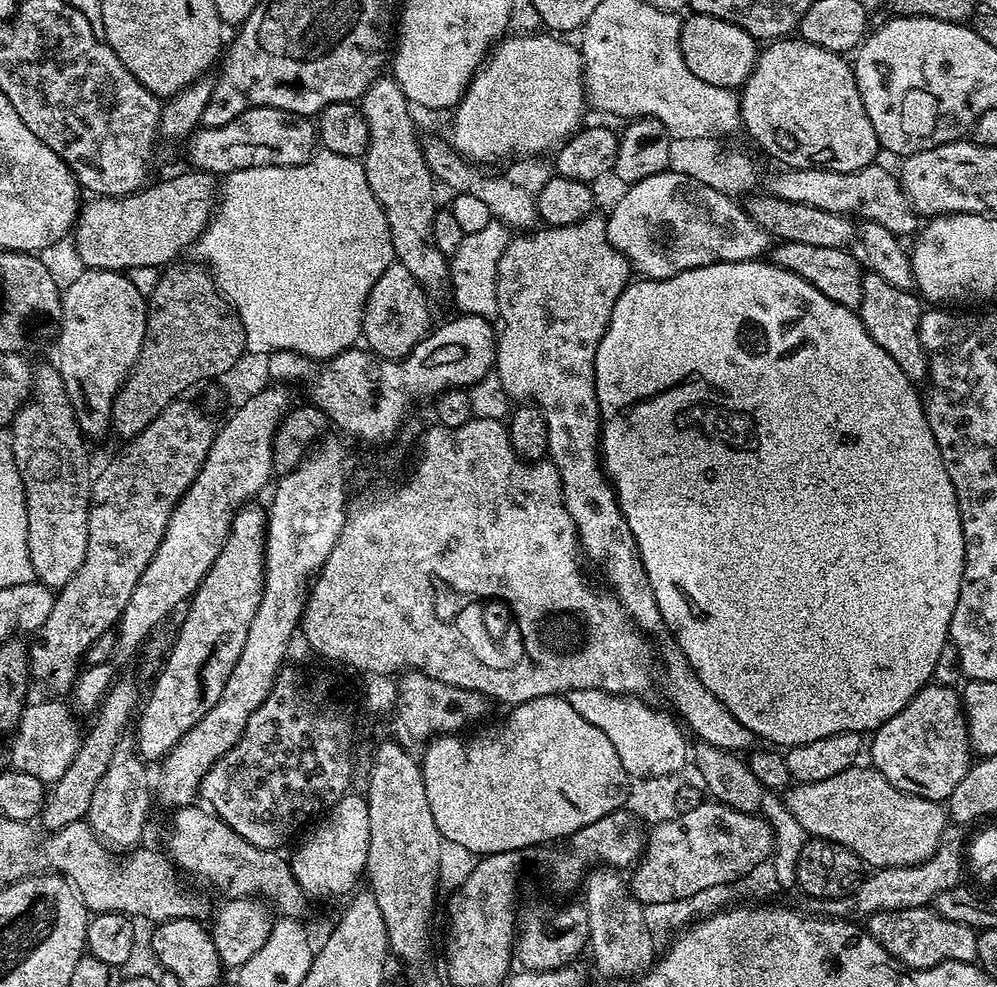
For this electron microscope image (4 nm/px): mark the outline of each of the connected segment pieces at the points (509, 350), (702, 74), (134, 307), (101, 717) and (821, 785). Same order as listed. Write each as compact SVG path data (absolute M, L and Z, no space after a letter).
M593 214L570 226L544 226L531 234L517 236L520 236L517 240L516 237L509 239L498 262L498 320L504 323L504 329L499 329L496 341L494 375L502 378L502 386L509 400L531 402L542 410L548 430L547 459L560 471L564 505L576 527L583 555L587 559L589 556L596 563L597 570L604 575L603 583L620 600L620 605L628 612L632 623L658 645L658 656L660 654L664 659L664 696L672 703L671 711L683 721L693 737L697 736L697 741L721 748L723 752L743 753L743 748L753 747L753 734L746 730L746 726L742 726L742 722L738 722L738 718L734 718L734 714L730 714L730 710L726 710L726 706L722 706L722 702L718 702L718 698L714 698L714 694L710 694L710 690L706 690L706 686L702 686L698 674L694 674L690 662L686 662L686 654L682 654L676 640L664 625L654 590L650 590L650 578L646 578L646 566L642 566L642 558L638 554L638 542L634 542L634 534L630 534L630 526L620 509L616 489L602 467L596 355L606 334L606 326L610 326L614 302L618 302L622 290L633 279L634 269L626 257L608 241L608 221L603 215Z
M699 14L689 15L681 26L681 50L685 64L692 74L711 86L739 89L748 80L756 64L758 42L744 29L722 18L710 18Z
M85 267L84 272L68 288L63 289L60 298L62 318L58 322L60 333L56 336L54 363L70 398L70 406L74 406L78 426L88 438L109 435L112 426L112 403L138 358L138 350L142 350L146 334L148 302L145 293L140 293L139 286L128 276L131 275Z
M120 676L110 685L100 707L97 708L94 724L89 728L87 725L86 731L81 735L78 754L74 754L74 762L70 762L66 774L62 774L62 778L51 785L50 795L47 797L42 813L42 821L44 820L47 827L44 827L45 829L64 828L87 817L90 801L94 799L94 786L98 786L99 779L109 769L114 750L123 740L124 730L128 722L131 723L139 702L138 688L132 679Z
M860 767L847 768L822 782L793 783L782 796L786 810L802 822L802 830L809 837L842 845L872 870L910 866L932 857L950 824L945 805L939 800L906 794L875 768Z

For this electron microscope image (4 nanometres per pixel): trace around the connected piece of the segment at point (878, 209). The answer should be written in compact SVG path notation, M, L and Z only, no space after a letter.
M873 162L862 170L853 172L825 168L784 168L779 171L769 178L767 195L777 196L786 202L814 206L818 210L836 212L840 216L860 216L861 221L878 222L878 226L886 226L886 230L901 238L907 238L908 235L911 237L917 231L917 213L912 211L897 173L887 172L880 162Z

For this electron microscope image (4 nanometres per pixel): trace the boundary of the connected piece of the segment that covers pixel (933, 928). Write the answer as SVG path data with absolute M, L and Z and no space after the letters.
M928 906L897 912L875 912L866 921L866 931L895 960L910 969L938 966L947 960L971 964L978 954L977 929L962 922L950 922L950 918L942 918Z

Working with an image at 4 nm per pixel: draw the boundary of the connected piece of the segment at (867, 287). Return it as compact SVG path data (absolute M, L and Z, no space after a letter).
M865 271L862 278L862 302L858 309L858 315L862 326L866 326L866 332L894 362L898 362L902 374L910 378L912 383L920 386L928 378L928 359L922 346L920 337L920 313L922 300L915 291L898 286L890 286L886 278L882 278L872 271Z

